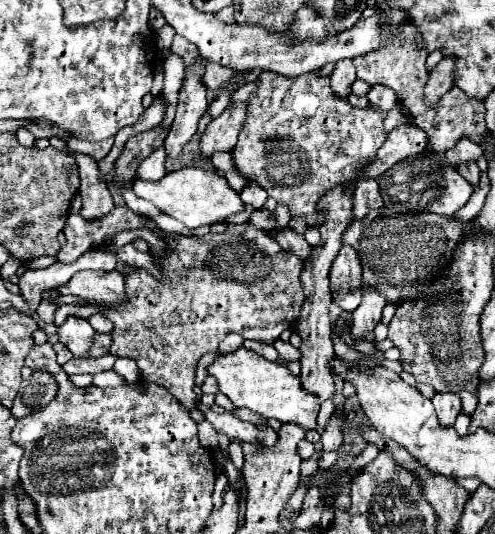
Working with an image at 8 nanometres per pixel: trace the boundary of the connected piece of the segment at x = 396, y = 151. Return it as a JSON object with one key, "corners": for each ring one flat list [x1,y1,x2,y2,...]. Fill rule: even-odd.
{"corners":[[404,125,388,133,386,143,380,147,376,153,374,163,368,163,364,167,364,177,366,179,378,179,386,169,396,165,398,161,418,155,426,149,428,141,424,139,424,133,418,131,416,125]]}

